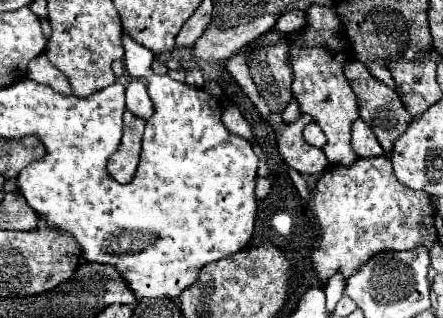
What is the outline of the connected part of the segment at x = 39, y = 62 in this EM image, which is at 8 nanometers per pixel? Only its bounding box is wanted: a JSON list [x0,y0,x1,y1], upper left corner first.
[28,55,72,95]

